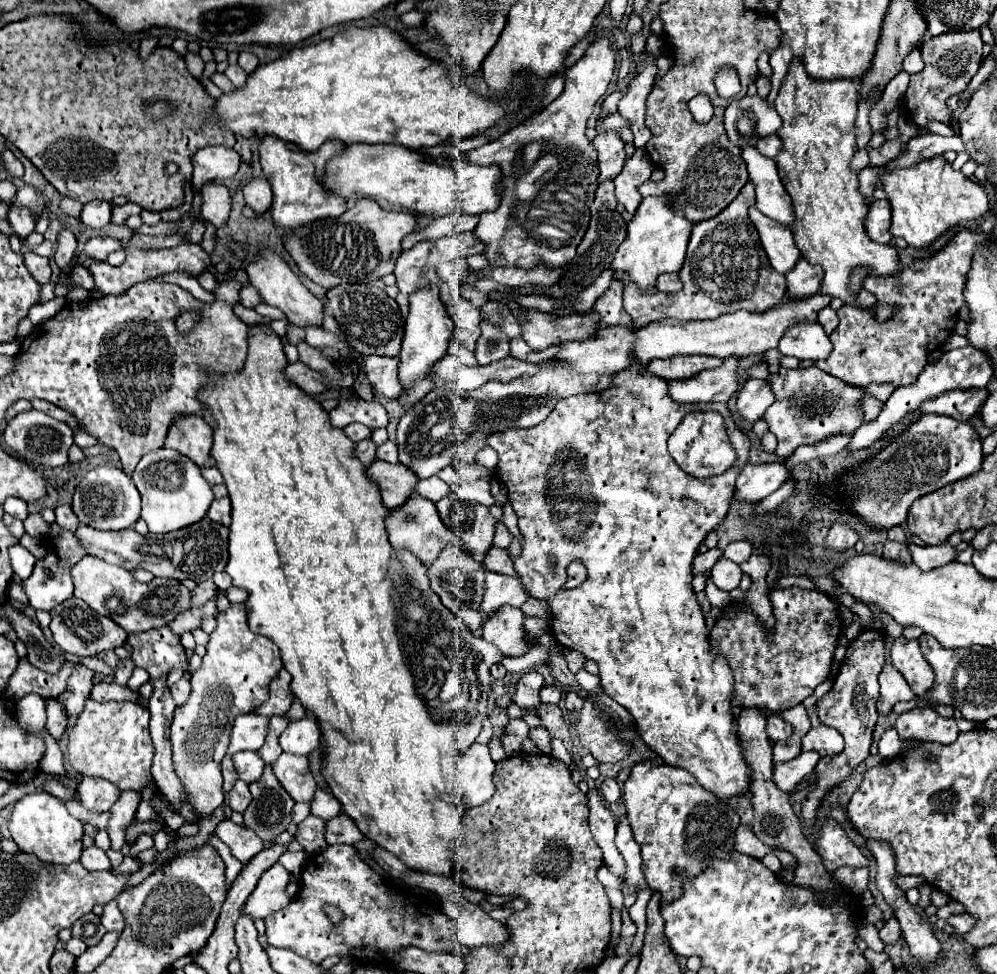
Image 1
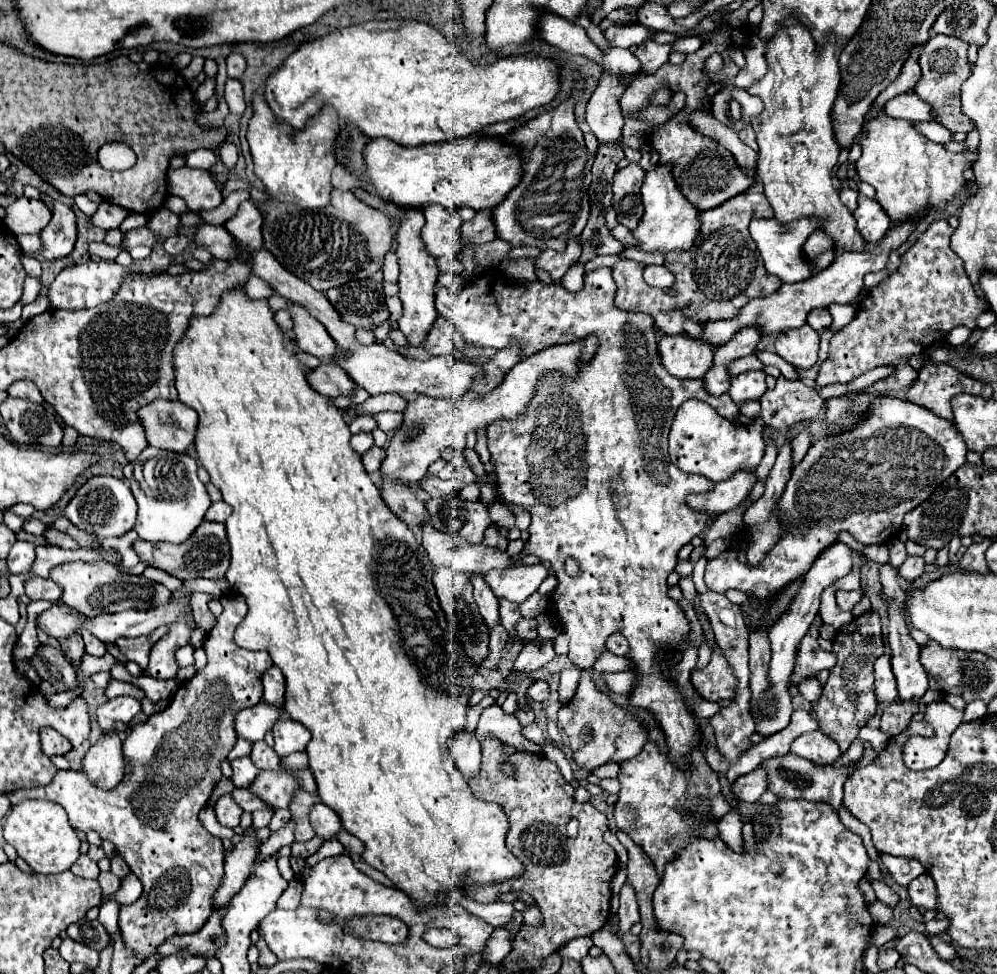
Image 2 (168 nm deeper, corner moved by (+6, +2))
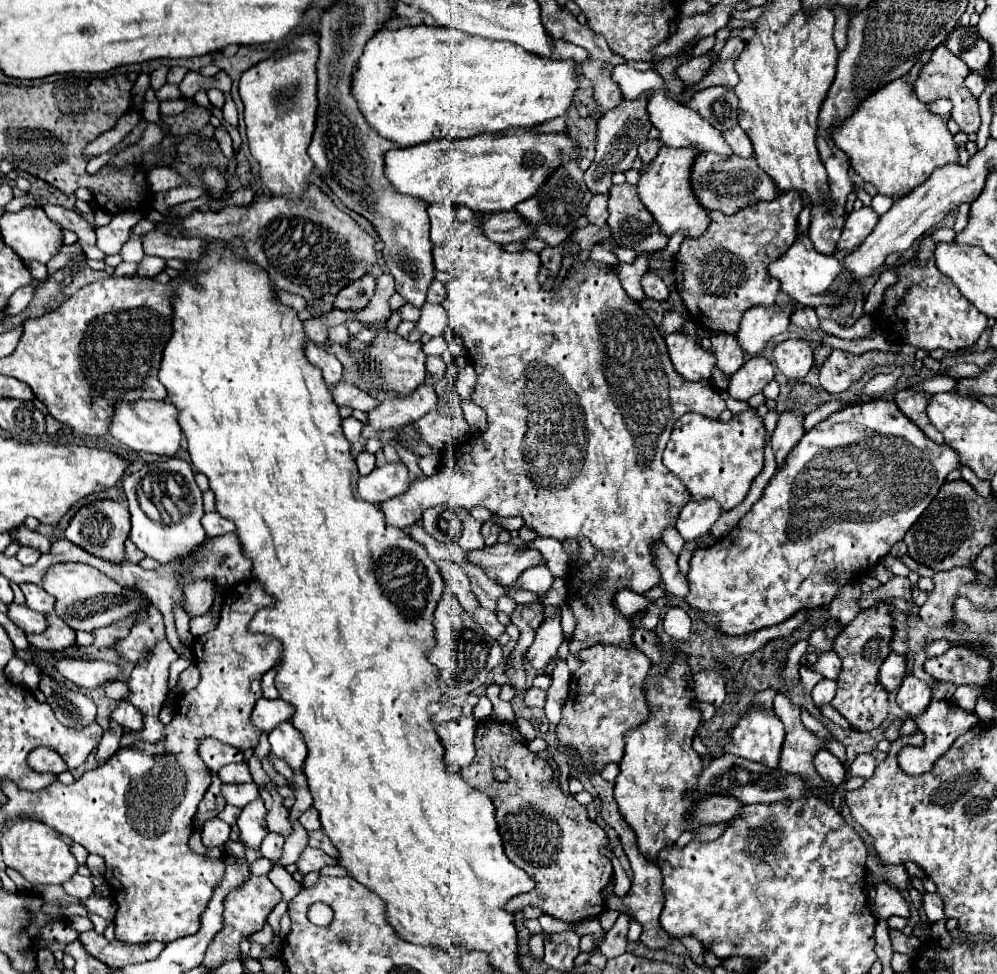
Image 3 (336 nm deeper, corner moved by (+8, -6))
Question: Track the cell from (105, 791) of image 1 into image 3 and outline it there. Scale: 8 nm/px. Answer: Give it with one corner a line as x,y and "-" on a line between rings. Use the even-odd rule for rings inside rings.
111,721
111,729
103,733
101,743
99,743
99,747
97,747
97,753
95,753
95,757
97,757
99,763
105,763
105,761
119,749
119,739
121,739
121,735
123,735
123,727

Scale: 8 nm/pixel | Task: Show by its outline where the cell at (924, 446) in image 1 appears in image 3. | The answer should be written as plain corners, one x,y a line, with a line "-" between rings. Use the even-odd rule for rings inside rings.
873,399
861,405
851,405
845,407
841,411
831,413
825,421
821,421
819,425
815,425
811,431
807,431
803,435
803,439
795,445
795,449
789,453
783,471
775,473
773,479
767,485
767,495
763,491
763,501
759,499
751,511
739,521
739,525
725,537
721,537
715,545
711,545
709,549
697,549
693,553
691,559
691,569
687,573
689,585
691,585
691,593
685,599
689,607
705,613
705,623
709,625
717,625
723,633
727,635
741,635
741,633
753,633
771,625
777,625
789,617
793,617
799,609
805,607
823,607
829,605
833,595
837,593
839,585
845,585
853,575
853,571
861,571
865,569
865,565
877,565
877,561
881,561
891,547
903,539
903,535
907,533
907,529
919,519
919,515
927,509
927,505
933,501
933,497
937,495
937,491
941,489
941,485
945,483
947,475
959,467
959,457
955,455
955,449
951,449
949,445
935,445
931,439
927,439
927,435
913,423
907,421
907,417
903,417
903,413
899,413
899,407
895,405
895,401
885,401
885,399
-
807,559
815,559
815,565
801,565
801,561
-
837,569
839,571
839,579
833,583
827,579
827,573

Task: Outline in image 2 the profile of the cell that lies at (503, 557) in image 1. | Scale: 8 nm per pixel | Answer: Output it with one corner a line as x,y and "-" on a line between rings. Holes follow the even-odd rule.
489,525
487,531
485,531
485,539
483,539
483,543
489,545
489,547
501,547
501,545
503,545
501,539
505,539
505,537
499,533
499,529
497,529
495,525

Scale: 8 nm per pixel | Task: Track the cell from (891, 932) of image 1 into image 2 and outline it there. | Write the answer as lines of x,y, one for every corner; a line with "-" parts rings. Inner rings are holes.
843,805
840,807
838,814
845,827
863,839
869,858
872,861
879,862
879,853
874,847
869,828
853,816

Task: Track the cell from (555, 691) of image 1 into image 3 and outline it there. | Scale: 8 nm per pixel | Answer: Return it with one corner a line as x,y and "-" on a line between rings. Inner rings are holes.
529,687
523,701
527,707
543,707
545,705
545,691
537,689
537,687

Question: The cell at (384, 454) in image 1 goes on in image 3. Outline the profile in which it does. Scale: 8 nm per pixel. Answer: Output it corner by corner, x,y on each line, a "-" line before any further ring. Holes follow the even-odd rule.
363,451
357,455
357,467
359,467
359,475
369,475
375,469
375,455

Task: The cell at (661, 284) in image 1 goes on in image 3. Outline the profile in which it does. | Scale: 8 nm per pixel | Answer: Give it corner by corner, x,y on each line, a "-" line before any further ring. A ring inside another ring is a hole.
647,271
641,279
641,287
645,291
645,295
649,299
655,299
655,301
665,301
669,297
669,289
667,285
663,283
663,279
657,275
657,273
651,273

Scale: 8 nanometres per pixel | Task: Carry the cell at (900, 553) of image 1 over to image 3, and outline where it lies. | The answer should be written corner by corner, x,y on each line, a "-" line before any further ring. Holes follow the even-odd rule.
905,675
903,683
897,691
897,705
909,715
915,717
919,713
925,711
925,707
931,701
931,689
929,685
925,685
921,679
913,677
913,675

